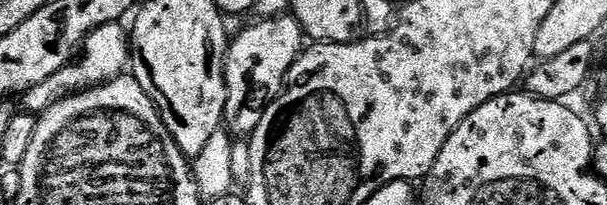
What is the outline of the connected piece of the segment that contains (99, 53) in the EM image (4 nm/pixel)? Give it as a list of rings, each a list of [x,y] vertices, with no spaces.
[[[117,22],[98,27],[90,32],[81,45],[77,60],[74,60],[62,70],[56,71],[45,82],[40,82],[38,86],[32,87],[30,91],[21,93],[18,100],[19,111],[23,115],[39,116],[50,105],[57,104],[65,97],[83,92],[88,88],[94,88],[121,75],[130,60],[130,42],[125,27],[124,30],[122,27],[124,26]]]

